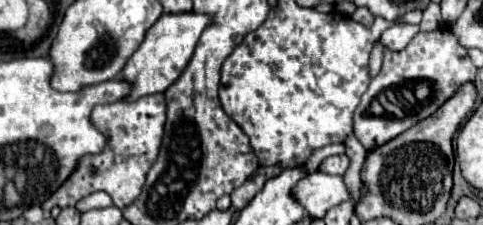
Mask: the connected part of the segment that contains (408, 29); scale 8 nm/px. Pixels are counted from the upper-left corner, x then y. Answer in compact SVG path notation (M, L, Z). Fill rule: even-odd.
M392 24L388 30L384 30L380 42L390 50L402 50L418 34L418 30L420 28L414 24Z

